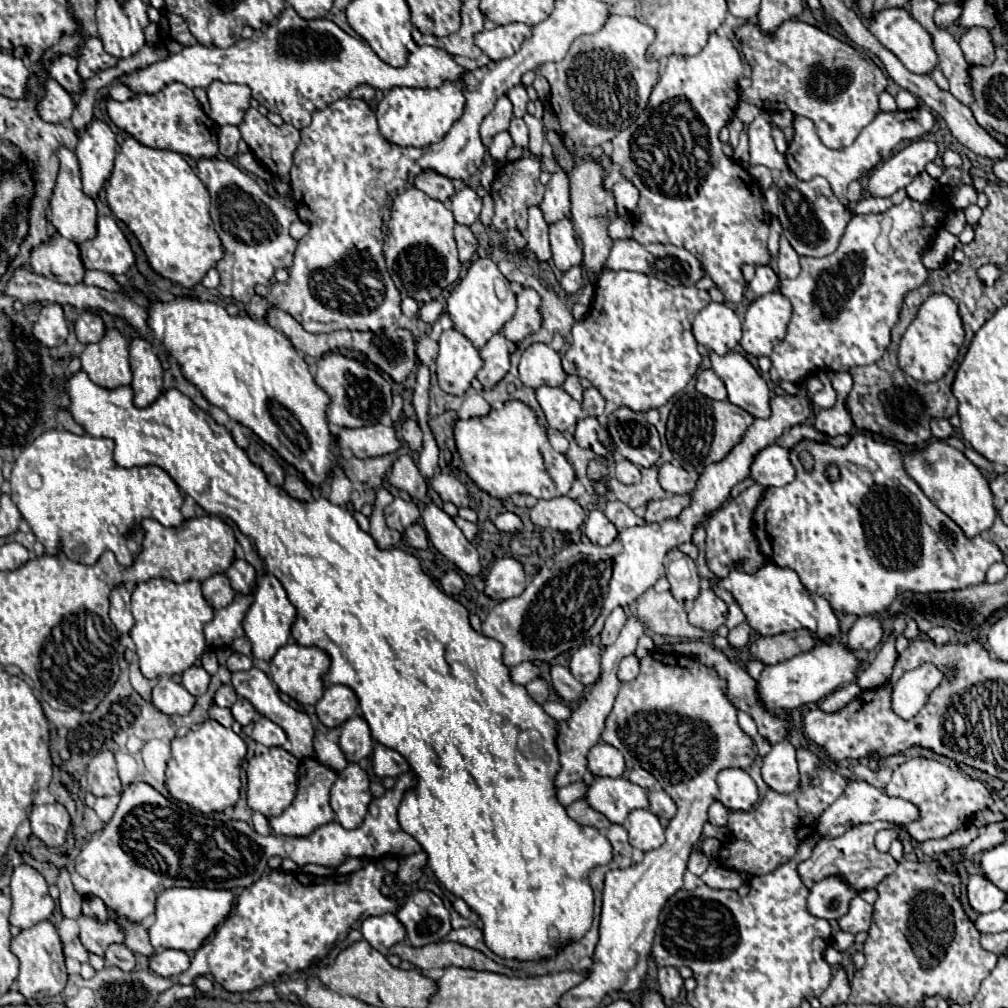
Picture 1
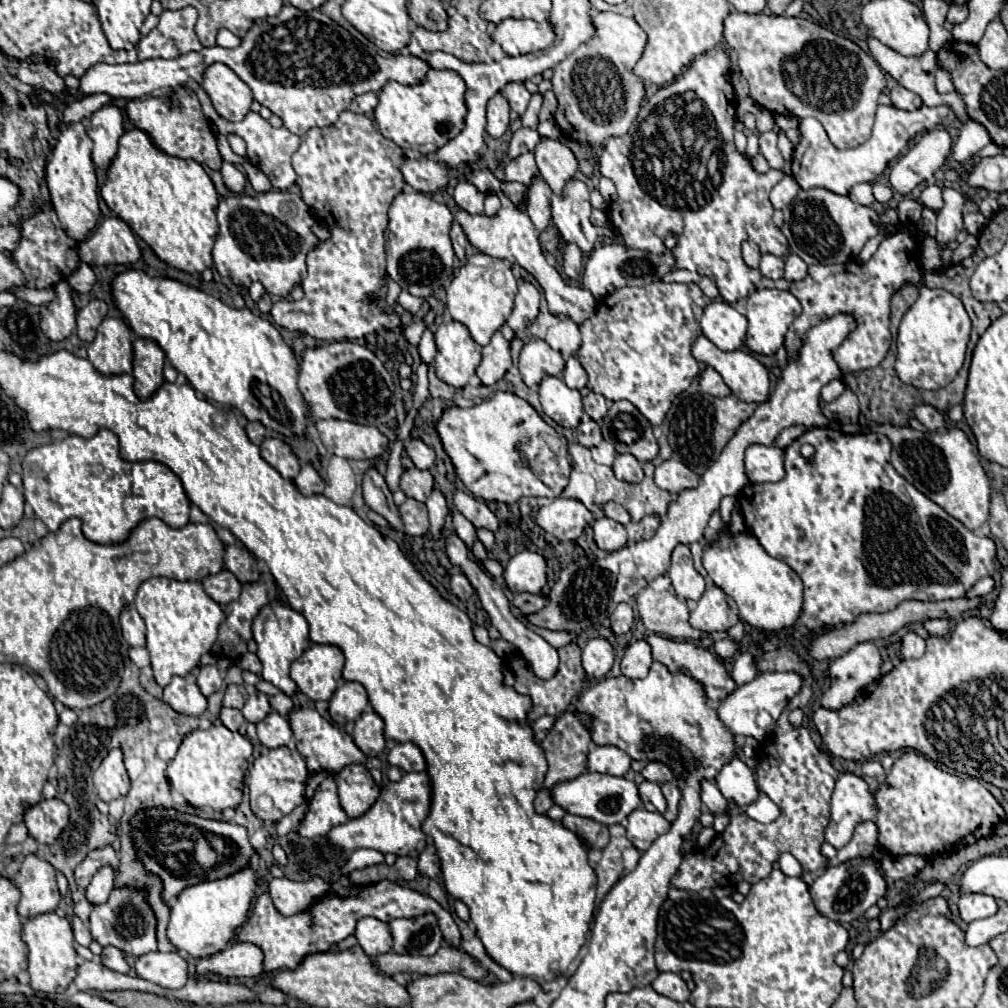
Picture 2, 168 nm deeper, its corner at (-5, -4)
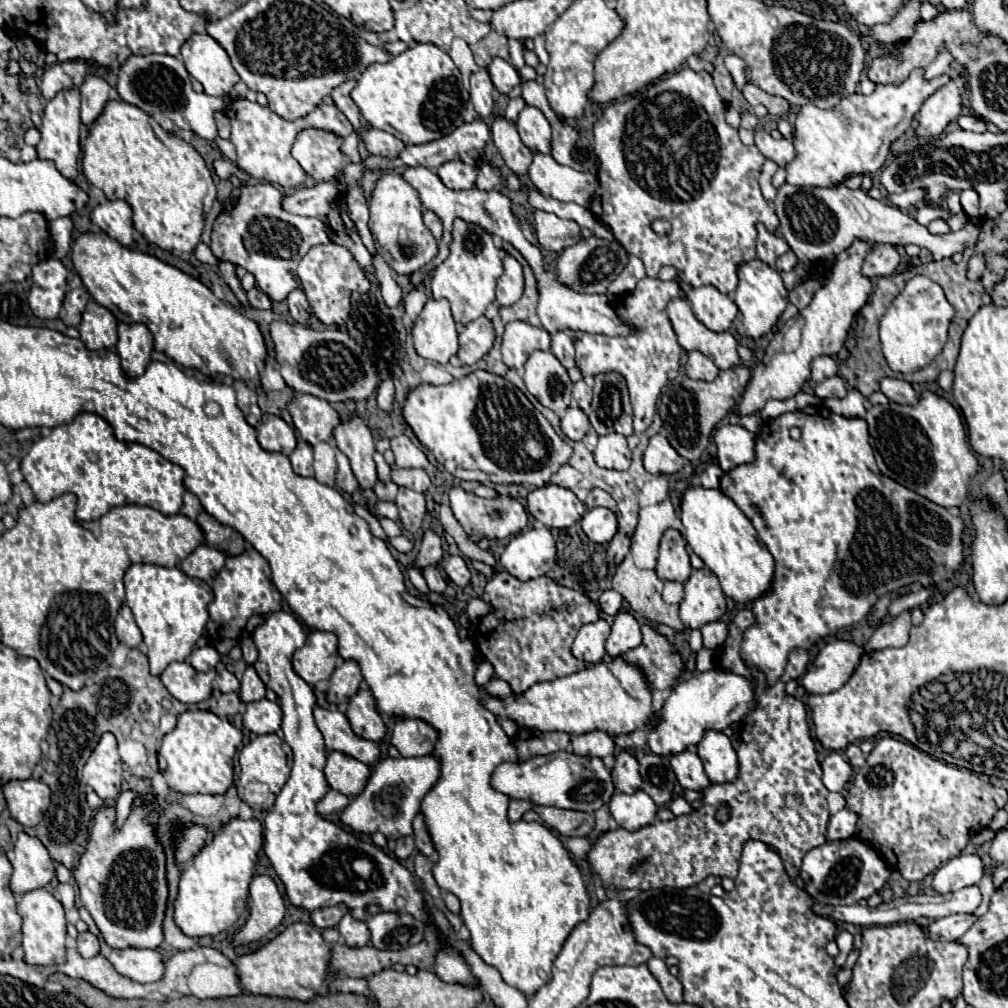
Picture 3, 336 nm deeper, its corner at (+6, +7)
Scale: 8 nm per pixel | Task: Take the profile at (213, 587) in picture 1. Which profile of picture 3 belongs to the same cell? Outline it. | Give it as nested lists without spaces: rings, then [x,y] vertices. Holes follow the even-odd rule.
[[[200,545],[192,555],[188,555],[182,561],[182,571],[190,577],[196,577],[208,583],[218,575],[224,561],[226,561],[226,555],[222,551],[210,545]]]

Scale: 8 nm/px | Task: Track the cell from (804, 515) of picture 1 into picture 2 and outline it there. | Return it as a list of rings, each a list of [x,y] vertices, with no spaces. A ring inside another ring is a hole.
[[[825,426],[825,428],[809,428],[807,432],[803,432],[799,438],[795,438],[785,448],[785,476],[783,476],[783,480],[773,482],[773,484],[751,484],[751,486],[747,486],[747,490],[743,490],[739,494],[739,496],[747,496],[743,500],[743,506],[741,506],[741,514],[743,514],[743,520],[745,520],[745,528],[751,534],[757,534],[761,546],[767,550],[767,554],[771,554],[773,558],[779,558],[785,564],[789,564],[791,570],[803,580],[803,586],[805,586],[805,602],[803,602],[801,616],[797,618],[797,622],[793,626],[793,638],[801,640],[801,638],[809,638],[813,632],[821,632],[821,630],[825,630],[829,626],[851,624],[859,614],[865,614],[865,612],[889,612],[889,610],[893,610],[903,600],[931,600],[933,602],[933,600],[961,598],[979,578],[993,574],[993,570],[995,570],[995,556],[997,554],[995,554],[995,542],[991,538],[987,538],[987,536],[981,538],[981,536],[973,534],[971,530],[967,530],[967,548],[955,552],[955,556],[951,556],[951,558],[947,554],[943,554],[933,544],[933,540],[923,532],[923,528],[919,524],[919,516],[917,516],[917,512],[911,506],[911,498],[907,494],[907,480],[903,476],[899,476],[897,470],[891,466],[889,454],[891,454],[891,442],[889,442],[889,438],[885,434],[879,434],[879,432],[845,434],[839,428],[831,428],[831,426]],[[805,442],[811,444],[811,446],[815,446],[815,454],[811,456],[811,460],[803,458],[801,452],[799,452],[799,448]]]

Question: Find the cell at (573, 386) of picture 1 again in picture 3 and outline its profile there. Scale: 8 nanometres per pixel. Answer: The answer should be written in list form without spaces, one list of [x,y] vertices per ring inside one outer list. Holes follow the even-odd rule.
[[[556,333],[552,337],[552,353],[556,355],[556,359],[566,367],[566,369],[572,369],[576,363],[574,363],[574,339],[568,337],[566,333]]]

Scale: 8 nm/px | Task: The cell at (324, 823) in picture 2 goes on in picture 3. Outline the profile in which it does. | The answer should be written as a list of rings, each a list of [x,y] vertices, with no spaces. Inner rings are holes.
[[[330,789],[330,791],[320,799],[320,803],[316,805],[316,811],[318,811],[320,817],[328,817],[328,815],[332,815],[332,813],[340,813],[340,811],[348,805],[348,801],[350,801],[350,799],[348,799],[346,795]]]

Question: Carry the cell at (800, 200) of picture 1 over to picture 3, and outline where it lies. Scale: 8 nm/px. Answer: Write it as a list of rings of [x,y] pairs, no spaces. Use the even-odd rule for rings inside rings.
[[[784,183],[778,189],[778,195],[774,199],[776,205],[776,215],[780,219],[780,233],[786,239],[786,243],[790,245],[790,249],[796,253],[798,261],[812,269],[818,265],[830,265],[842,251],[846,251],[856,239],[860,241],[870,241],[870,243],[890,243],[890,245],[908,245],[914,243],[918,247],[926,247],[934,261],[944,259],[944,257],[952,257],[954,253],[962,253],[966,247],[974,245],[974,241],[978,239],[978,225],[974,221],[968,221],[968,225],[960,231],[950,231],[948,235],[932,235],[926,227],[918,225],[910,215],[902,213],[900,209],[886,205],[882,201],[872,199],[864,189],[848,189],[844,185],[834,185],[834,187],[794,187]]]

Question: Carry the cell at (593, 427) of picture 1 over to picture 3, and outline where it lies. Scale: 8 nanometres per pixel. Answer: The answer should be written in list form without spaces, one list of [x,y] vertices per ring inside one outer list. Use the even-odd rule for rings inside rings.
[[[570,405],[566,409],[566,413],[562,415],[562,431],[568,439],[572,441],[580,441],[590,429],[590,421],[584,415],[582,409],[578,409],[578,405]]]

